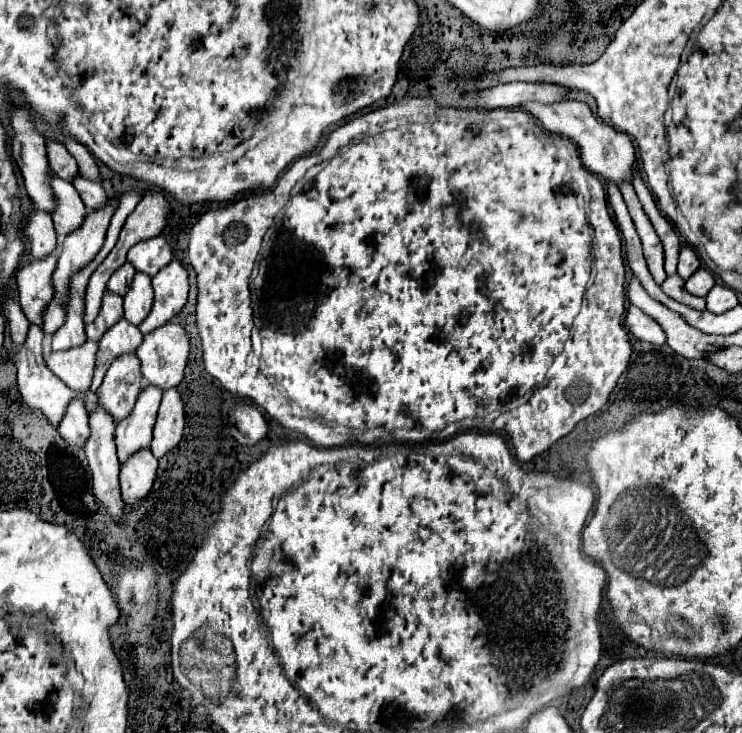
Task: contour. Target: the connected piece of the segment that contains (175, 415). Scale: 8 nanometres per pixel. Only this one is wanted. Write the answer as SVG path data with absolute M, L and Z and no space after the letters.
M170 388L164 392L158 418L156 418L156 426L154 426L152 454L156 458L162 458L164 454L168 454L182 440L184 424L186 424L184 404L180 400L178 390Z

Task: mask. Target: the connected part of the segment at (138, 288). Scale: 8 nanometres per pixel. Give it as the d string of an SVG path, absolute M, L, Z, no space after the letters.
M136 272L132 286L124 296L124 318L134 326L138 326L150 314L152 302L154 302L154 290L150 284L150 276Z

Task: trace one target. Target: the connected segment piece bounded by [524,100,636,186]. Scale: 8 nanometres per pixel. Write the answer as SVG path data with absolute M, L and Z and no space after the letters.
M564 100L564 102L556 102L556 104L528 102L528 104L524 104L524 110L528 110L532 116L536 116L548 132L556 132L560 136L570 138L574 144L578 144L580 158L590 172L602 176L606 182L612 182L616 186L620 186L622 182L632 182L636 152L634 152L630 138L622 132L616 132L604 120L594 116L592 110L584 102L576 102L576 100Z

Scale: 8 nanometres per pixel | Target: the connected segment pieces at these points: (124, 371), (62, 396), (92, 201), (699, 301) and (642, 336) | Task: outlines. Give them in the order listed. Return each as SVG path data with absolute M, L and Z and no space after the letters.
M124 354L124 358L116 358L112 366L108 368L104 382L98 390L100 406L116 418L116 422L124 420L132 406L136 404L136 398L142 390L142 372L140 372L140 360L136 354Z
M32 324L24 346L18 346L16 352L14 352L14 362L16 362L16 368L18 368L18 390L20 390L20 396L22 396L24 404L26 404L28 408L40 410L52 426L58 426L58 424L60 424L60 420L62 420L64 414L66 414L68 402L72 402L74 398L80 398L80 400L84 402L86 412L92 414L92 410L96 410L96 402L98 402L96 392L92 392L92 390L76 392L76 390L68 388L60 378L56 378L56 376L48 370L48 366L46 366L46 362L44 362L44 358L42 358L42 338L44 338L44 332L42 332L38 326Z
M76 176L76 180L72 184L80 192L80 196L82 196L84 204L86 204L86 208L90 212L92 210L100 210L100 208L106 206L108 196L106 196L106 192L104 192L104 188L102 188L100 182L92 182L92 180L86 180L82 176Z
M668 276L662 284L662 290L664 294L668 294L672 300L688 306L688 308L694 308L694 310L706 310L706 302L704 298L698 298L698 296L692 296L684 290L684 280L680 280L678 276Z
M630 306L628 314L626 314L626 328L638 338L638 340L646 340L650 344L664 344L666 342L666 334L664 330L644 312L640 312L636 306Z

